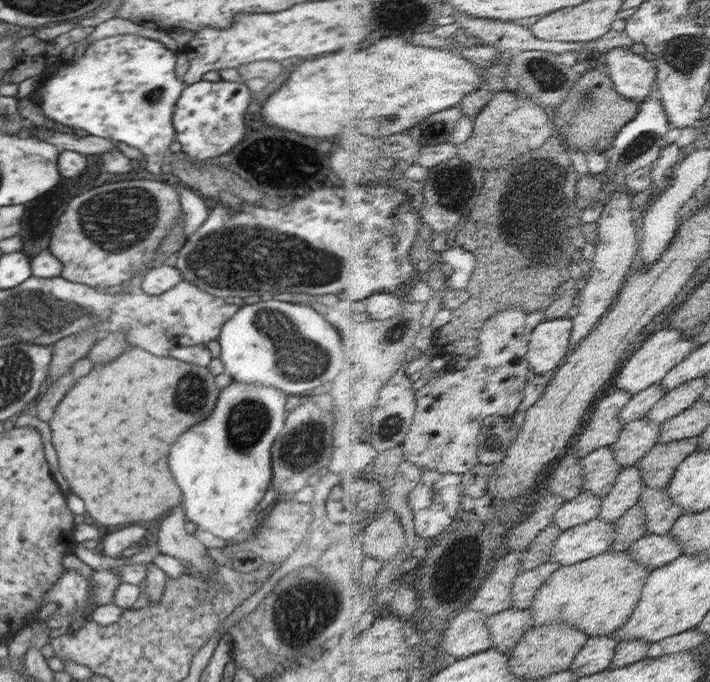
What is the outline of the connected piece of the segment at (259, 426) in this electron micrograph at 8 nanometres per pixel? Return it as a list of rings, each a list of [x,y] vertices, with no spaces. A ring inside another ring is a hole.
[[[233,380],[220,392],[212,414],[174,442],[168,464],[182,490],[186,518],[198,525],[197,534],[211,532],[227,541],[239,536],[242,522],[258,514],[254,508],[272,480],[270,448],[283,432],[287,397],[279,386]]]

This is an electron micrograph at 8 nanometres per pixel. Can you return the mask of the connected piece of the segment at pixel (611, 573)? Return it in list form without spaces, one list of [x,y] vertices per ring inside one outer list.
[[[631,549],[605,552],[596,558],[564,566],[548,579],[534,599],[530,609],[535,616],[535,626],[563,620],[590,637],[613,636],[631,619],[653,572],[647,564],[635,560]]]

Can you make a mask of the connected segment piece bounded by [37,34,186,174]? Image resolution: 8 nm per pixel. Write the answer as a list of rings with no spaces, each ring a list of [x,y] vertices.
[[[118,34],[112,38],[90,44],[82,58],[74,58],[72,64],[58,67],[49,77],[43,77],[40,87],[41,102],[38,106],[44,114],[64,126],[82,128],[92,136],[112,138],[128,146],[138,148],[148,158],[148,172],[161,174],[164,156],[170,153],[170,144],[176,139],[172,108],[185,87],[183,79],[174,74],[177,53],[166,50],[160,42],[134,34]]]

